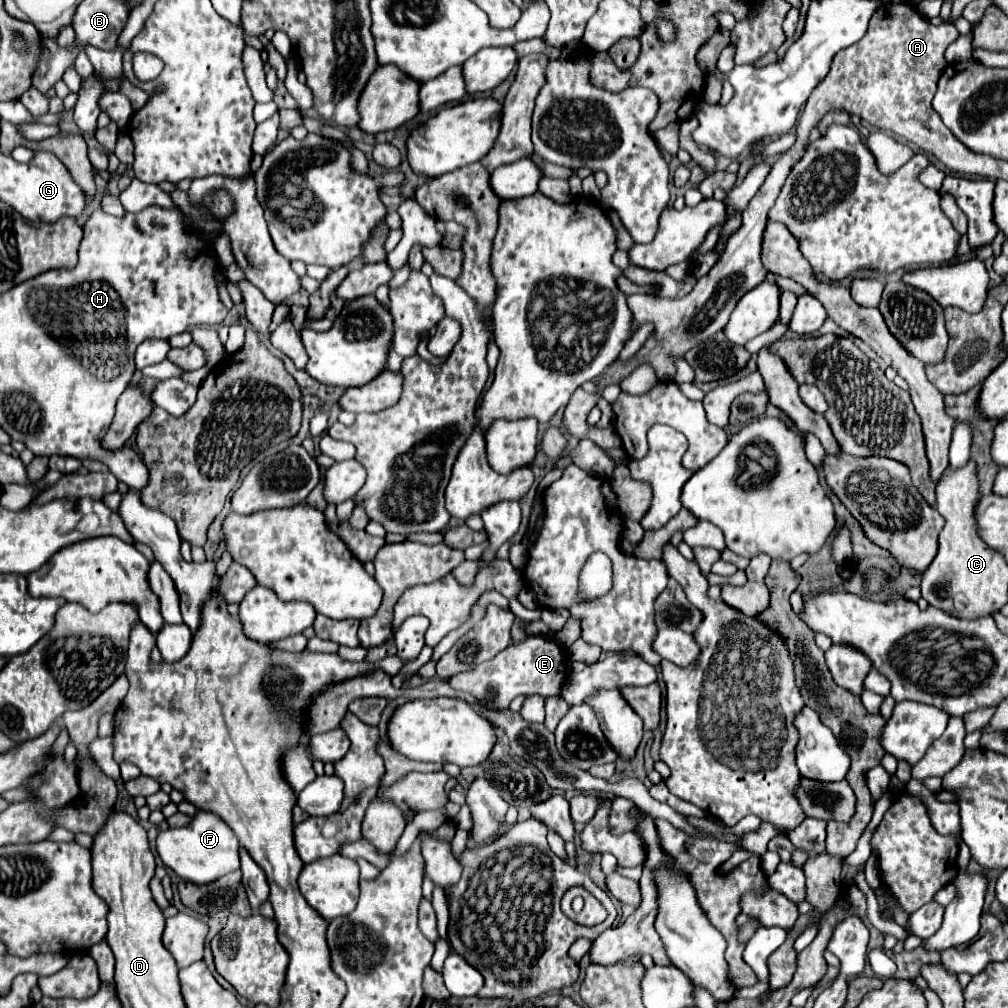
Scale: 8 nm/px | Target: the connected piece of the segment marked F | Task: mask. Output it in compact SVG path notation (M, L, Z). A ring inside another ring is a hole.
M196 812L192 822L184 828L168 828L158 834L156 852L164 866L172 868L182 880L194 884L208 884L210 880L218 880L228 872L240 870L240 844L234 836L232 828L210 812Z

